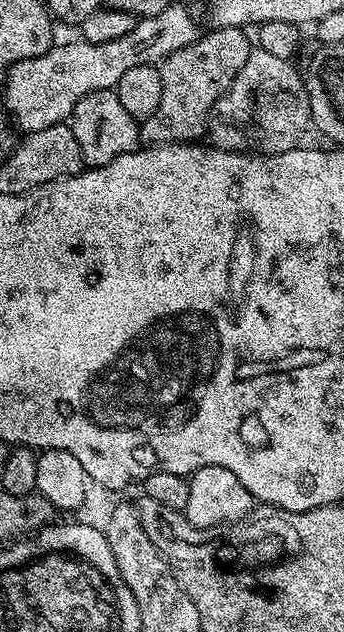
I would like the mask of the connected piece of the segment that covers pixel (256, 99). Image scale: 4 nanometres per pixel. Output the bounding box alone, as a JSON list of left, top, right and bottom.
[207,48,311,154]

